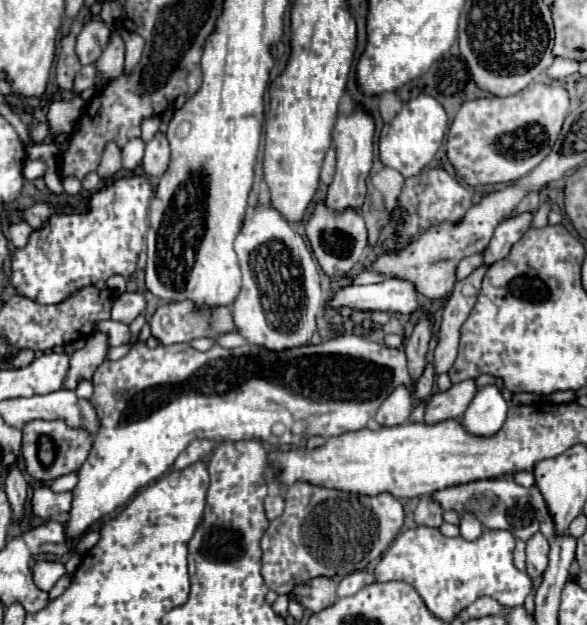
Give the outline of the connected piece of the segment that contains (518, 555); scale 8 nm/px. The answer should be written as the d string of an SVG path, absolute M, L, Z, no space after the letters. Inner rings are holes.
M517 541L515 551L513 551L513 565L519 571L525 571L525 541Z

